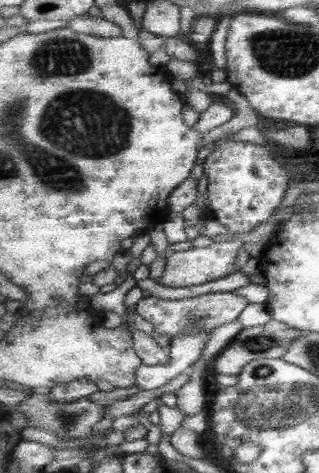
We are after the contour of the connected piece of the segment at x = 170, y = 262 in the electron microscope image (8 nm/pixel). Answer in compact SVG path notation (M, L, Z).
M242 240L213 242L206 247L195 247L186 251L172 252L166 259L165 269L162 273L160 281L155 280L158 284L179 288L179 286L199 286L199 284L207 284L211 280L223 278L229 272L233 272L239 248L245 243Z

